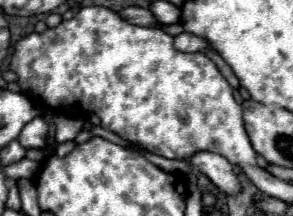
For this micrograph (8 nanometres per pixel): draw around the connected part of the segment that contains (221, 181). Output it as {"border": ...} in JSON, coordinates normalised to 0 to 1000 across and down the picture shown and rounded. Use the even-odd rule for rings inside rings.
{"border":[[[669,704],[642,731],[642,750],[689,806],[703,806],[765,898],[805,898],[819,880],[812,815],[799,806],[792,759],[730,704]]]}

